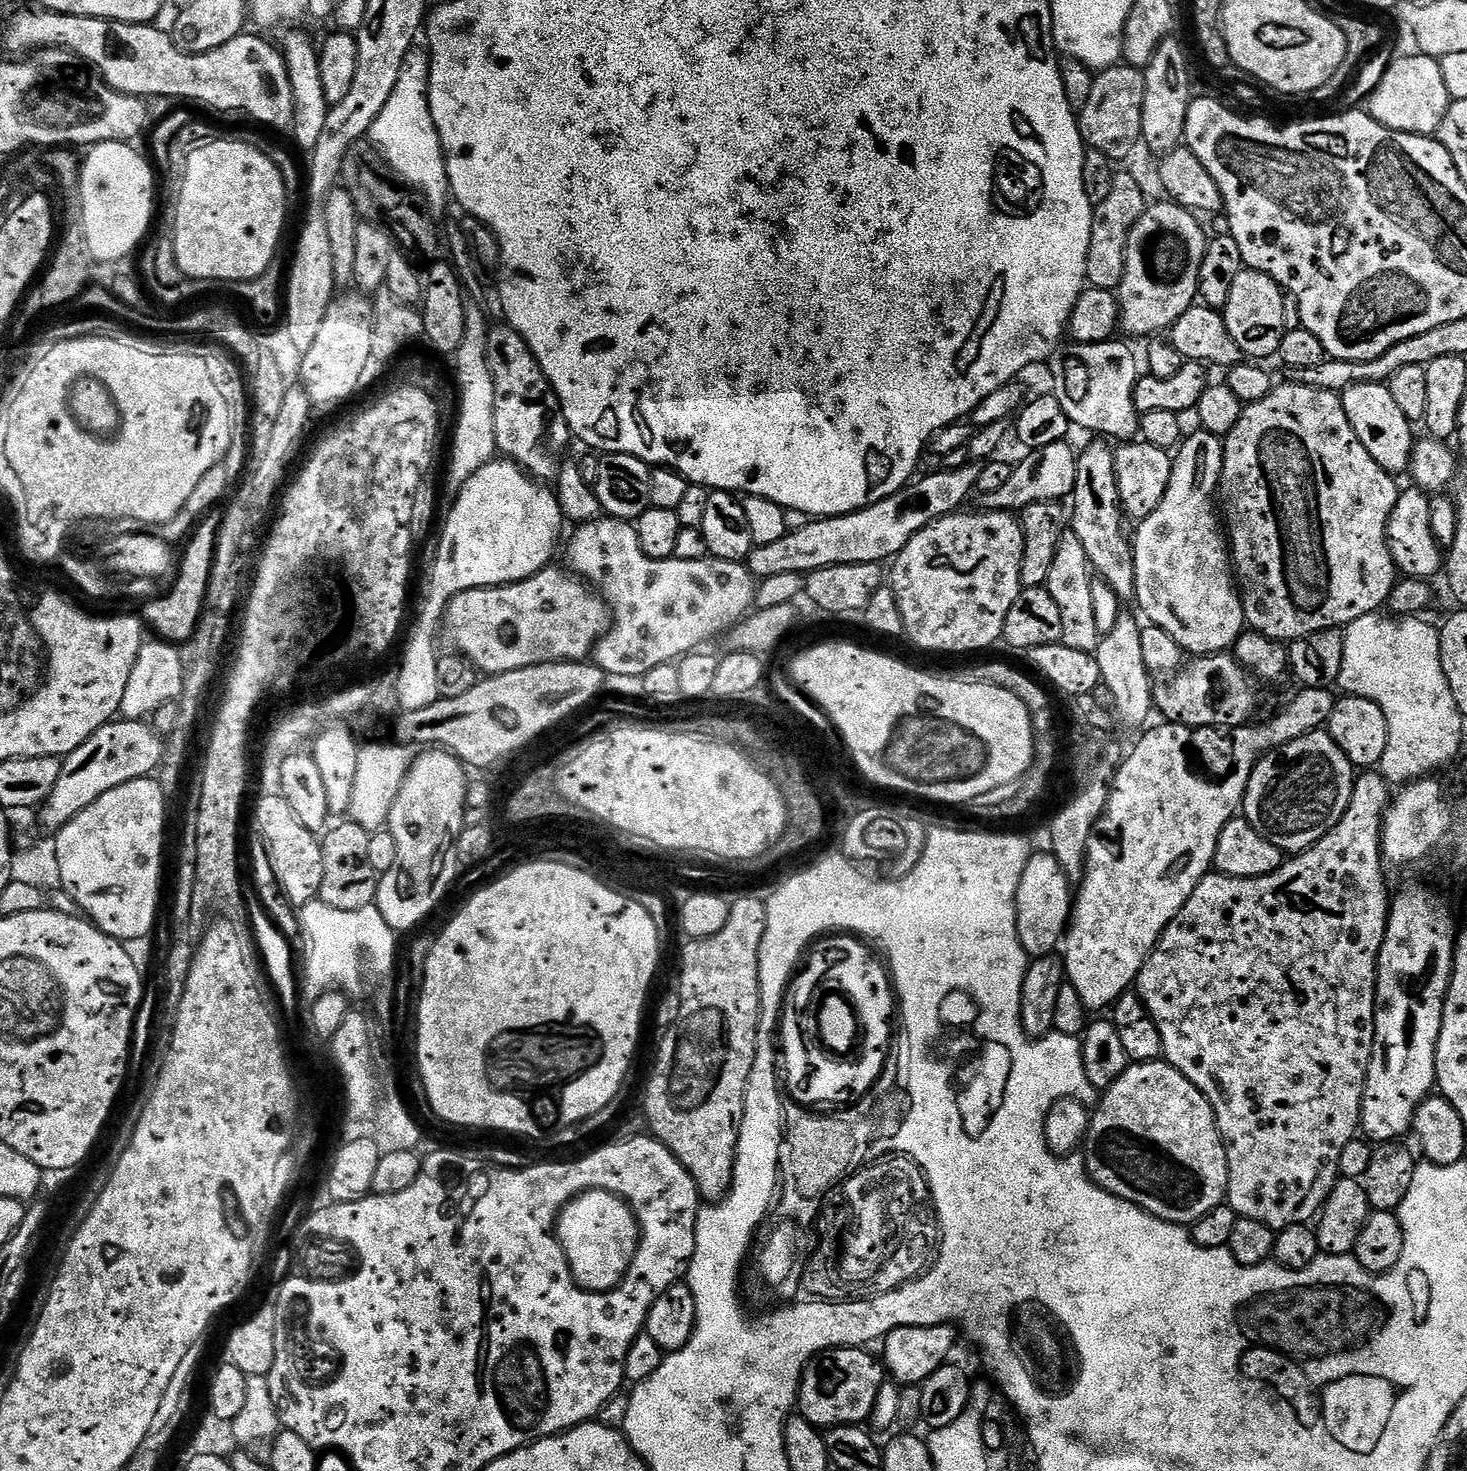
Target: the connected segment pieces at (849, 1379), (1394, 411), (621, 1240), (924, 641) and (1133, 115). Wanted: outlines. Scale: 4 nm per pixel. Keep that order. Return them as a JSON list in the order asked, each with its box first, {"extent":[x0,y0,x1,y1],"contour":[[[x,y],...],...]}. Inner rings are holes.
[{"extent":[798,1347,886,1430],"contour":[[[863,1347],[827,1348],[813,1356],[800,1379],[798,1412],[821,1430],[844,1424],[863,1425],[874,1410],[878,1390],[886,1381],[886,1369]]]},{"extent":[1342,383,1414,474],"contour":[[[1387,383],[1355,384],[1344,391],[1342,399],[1346,418],[1350,418],[1350,426],[1354,434],[1358,434],[1358,442],[1366,446],[1370,458],[1374,458],[1374,462],[1378,462],[1382,470],[1393,474],[1407,473],[1412,466],[1414,424],[1406,418],[1406,414],[1402,414],[1401,408],[1394,402]]]},{"extent":[555,1188,640,1292],"contour":[[[601,1188],[583,1192],[566,1204],[556,1218],[555,1233],[572,1277],[587,1292],[608,1292],[618,1287],[640,1245],[640,1226],[632,1207],[615,1192],[604,1192]]]},{"extent":[890,511,1024,652],"contour":[[[968,511],[953,512],[950,516],[944,516],[941,520],[927,524],[921,532],[914,534],[914,538],[910,538],[907,546],[894,557],[890,564],[892,567],[892,572],[890,568],[890,587],[898,602],[898,610],[902,610],[904,636],[912,639],[918,647],[925,648],[928,652],[980,652],[983,648],[990,647],[995,640],[999,641],[1003,637],[1006,614],[1010,614],[1010,606],[1014,606],[1018,594],[1022,591],[1020,571],[1024,557],[1024,535],[1020,529],[1019,519],[1008,512]]]},{"extent":[1078,62,1144,162],"contour":[[[1121,62],[1103,69],[1093,79],[1090,98],[1078,110],[1080,137],[1093,152],[1106,154],[1113,162],[1124,160],[1132,152],[1132,147],[1140,140],[1142,118],[1140,103],[1144,97],[1144,81],[1141,69],[1129,68]]]}]

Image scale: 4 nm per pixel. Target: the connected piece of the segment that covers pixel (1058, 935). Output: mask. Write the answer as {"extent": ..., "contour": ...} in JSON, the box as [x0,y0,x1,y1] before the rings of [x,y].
{"extent":[1016,851,1074,958],"contour":[[[1033,851],[1026,862],[1026,870],[1022,870],[1022,878],[1018,882],[1016,891],[1016,929],[1018,942],[1022,942],[1022,950],[1030,958],[1051,956],[1061,947],[1064,934],[1068,931],[1068,920],[1072,917],[1072,902],[1074,888],[1068,876],[1058,866],[1058,858],[1052,856],[1051,851]]]}

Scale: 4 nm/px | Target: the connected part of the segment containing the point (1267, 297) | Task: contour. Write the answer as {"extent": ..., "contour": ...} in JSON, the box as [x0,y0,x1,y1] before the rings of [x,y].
{"extent":[1222,270,1286,362],"contour":[[[1245,270],[1234,278],[1234,286],[1230,286],[1230,296],[1222,310],[1226,330],[1230,330],[1230,338],[1238,342],[1245,357],[1256,362],[1264,362],[1267,356],[1275,357],[1280,350],[1280,343],[1286,331],[1284,324],[1285,293],[1266,274]]]}

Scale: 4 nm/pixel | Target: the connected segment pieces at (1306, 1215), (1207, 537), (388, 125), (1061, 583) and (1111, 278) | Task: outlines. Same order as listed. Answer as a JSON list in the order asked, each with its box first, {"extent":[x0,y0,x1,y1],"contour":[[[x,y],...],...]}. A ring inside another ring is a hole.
[{"extent":[1134,771,1390,1230],"contour":[[[1361,771],[1356,777],[1356,785],[1350,794],[1350,806],[1346,806],[1346,814],[1342,814],[1340,821],[1317,844],[1312,845],[1311,848],[1306,849],[1304,852],[1285,859],[1278,870],[1274,870],[1270,874],[1259,876],[1258,878],[1238,878],[1237,876],[1222,876],[1219,874],[1203,876],[1198,882],[1194,894],[1190,894],[1190,898],[1182,906],[1182,910],[1170,922],[1168,929],[1160,935],[1156,949],[1148,955],[1148,960],[1142,966],[1142,970],[1138,974],[1134,985],[1134,991],[1139,996],[1140,1001],[1146,1006],[1146,1010],[1150,1014],[1154,1026],[1158,1026],[1158,1034],[1162,1038],[1162,1046],[1164,1047],[1162,1053],[1163,1059],[1167,1060],[1169,1064],[1173,1064],[1183,1076],[1190,1078],[1190,1082],[1194,1082],[1194,1086],[1198,1086],[1198,1090],[1202,1090],[1202,1094],[1208,1099],[1210,1106],[1214,1110],[1216,1125],[1220,1131],[1220,1137],[1224,1140],[1224,1149],[1226,1150],[1226,1158],[1228,1159],[1228,1194],[1226,1203],[1233,1208],[1237,1217],[1253,1220],[1254,1222],[1262,1222],[1273,1230],[1289,1228],[1295,1224],[1308,1224],[1319,1213],[1322,1201],[1328,1196],[1328,1191],[1331,1190],[1332,1185],[1338,1179],[1342,1150],[1346,1150],[1346,1146],[1353,1143],[1358,1136],[1360,1107],[1362,1106],[1362,1098],[1364,1097],[1364,1079],[1368,1076],[1368,1063],[1372,1057],[1372,1047],[1374,1046],[1374,1038],[1376,1037],[1376,963],[1382,950],[1382,942],[1386,934],[1386,926],[1388,925],[1388,909],[1390,907],[1390,892],[1388,896],[1388,884],[1384,881],[1386,861],[1382,851],[1384,811],[1388,809],[1389,803],[1390,785],[1388,781],[1380,775],[1379,771]]]},{"extent":[1132,430,1246,654],"contour":[[[1196,430],[1196,433],[1185,435],[1181,439],[1179,448],[1175,449],[1172,461],[1172,473],[1170,474],[1170,486],[1158,502],[1158,510],[1154,514],[1147,516],[1145,520],[1139,521],[1136,527],[1136,540],[1132,544],[1132,557],[1134,558],[1134,574],[1136,575],[1136,595],[1135,603],[1140,603],[1142,611],[1148,615],[1149,625],[1166,630],[1174,642],[1178,642],[1181,649],[1188,654],[1220,654],[1225,650],[1231,649],[1240,638],[1240,633],[1245,631],[1246,621],[1244,619],[1244,601],[1238,591],[1238,580],[1234,575],[1234,561],[1230,555],[1230,544],[1222,531],[1222,524],[1216,521],[1216,512],[1212,509],[1212,499],[1215,501],[1220,487],[1220,475],[1224,469],[1224,446],[1221,437],[1210,434],[1203,430]]]},{"extent":[370,50,450,209],"contour":[[[413,50],[406,54],[402,62],[402,68],[398,74],[398,83],[394,86],[394,94],[382,106],[382,114],[372,124],[370,133],[371,143],[376,145],[380,155],[388,161],[388,167],[405,185],[411,186],[417,193],[422,194],[433,209],[440,208],[447,200],[450,200],[450,189],[448,186],[448,166],[444,162],[444,148],[440,144],[440,135],[434,126],[434,118],[428,101],[428,79],[430,78],[430,56],[427,51]]]},{"extent":[1046,530,1102,654],"contour":[[[1065,530],[1058,542],[1058,554],[1054,554],[1046,587],[1062,617],[1060,643],[1070,646],[1070,650],[1095,654],[1100,645],[1102,627],[1100,628],[1100,620],[1096,617],[1096,596],[1092,593],[1092,580],[1094,581],[1094,576],[1090,571],[1086,546],[1078,542],[1078,534]]]},{"extent":[1086,171,1146,289],"contour":[[[1117,171],[1112,178],[1109,196],[1092,213],[1092,233],[1090,250],[1086,258],[1087,283],[1093,288],[1119,289],[1124,280],[1124,272],[1130,268],[1130,230],[1134,222],[1144,213],[1146,199],[1144,188],[1128,172]]]}]

